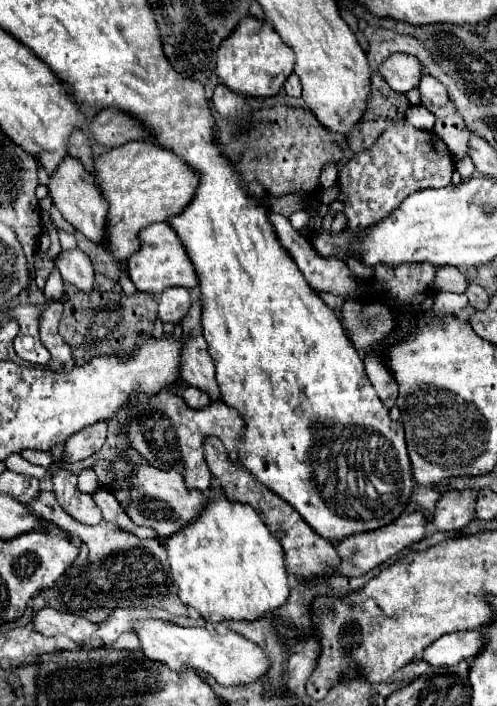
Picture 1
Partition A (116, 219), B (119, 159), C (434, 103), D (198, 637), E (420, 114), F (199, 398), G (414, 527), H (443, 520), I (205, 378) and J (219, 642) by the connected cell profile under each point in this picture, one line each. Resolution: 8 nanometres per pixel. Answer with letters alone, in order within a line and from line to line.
A B
C
D J
E
F
G
H
I

